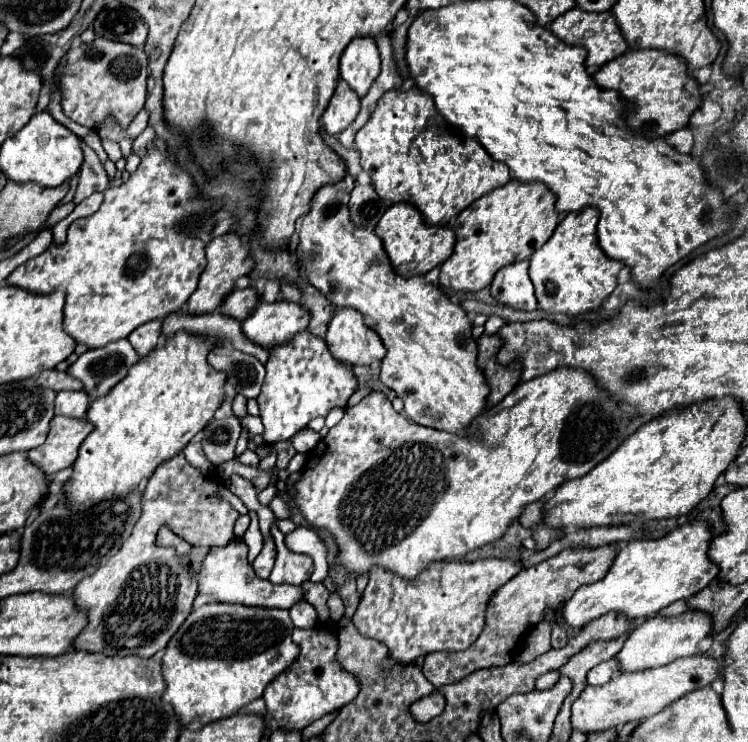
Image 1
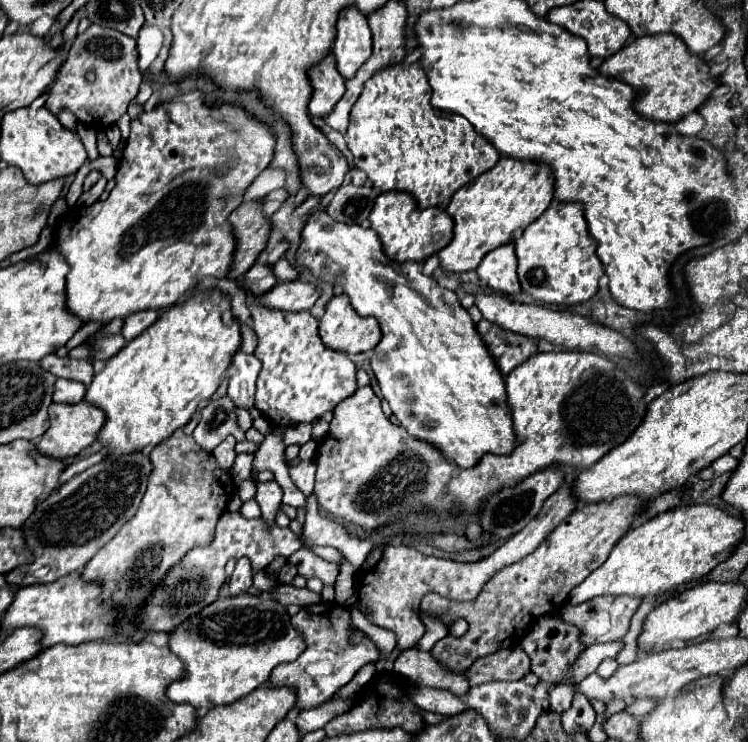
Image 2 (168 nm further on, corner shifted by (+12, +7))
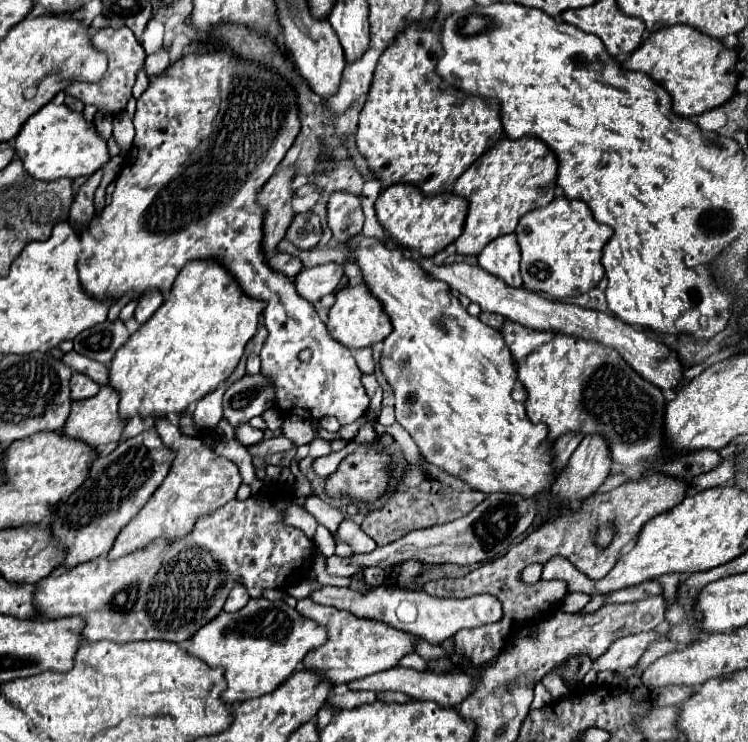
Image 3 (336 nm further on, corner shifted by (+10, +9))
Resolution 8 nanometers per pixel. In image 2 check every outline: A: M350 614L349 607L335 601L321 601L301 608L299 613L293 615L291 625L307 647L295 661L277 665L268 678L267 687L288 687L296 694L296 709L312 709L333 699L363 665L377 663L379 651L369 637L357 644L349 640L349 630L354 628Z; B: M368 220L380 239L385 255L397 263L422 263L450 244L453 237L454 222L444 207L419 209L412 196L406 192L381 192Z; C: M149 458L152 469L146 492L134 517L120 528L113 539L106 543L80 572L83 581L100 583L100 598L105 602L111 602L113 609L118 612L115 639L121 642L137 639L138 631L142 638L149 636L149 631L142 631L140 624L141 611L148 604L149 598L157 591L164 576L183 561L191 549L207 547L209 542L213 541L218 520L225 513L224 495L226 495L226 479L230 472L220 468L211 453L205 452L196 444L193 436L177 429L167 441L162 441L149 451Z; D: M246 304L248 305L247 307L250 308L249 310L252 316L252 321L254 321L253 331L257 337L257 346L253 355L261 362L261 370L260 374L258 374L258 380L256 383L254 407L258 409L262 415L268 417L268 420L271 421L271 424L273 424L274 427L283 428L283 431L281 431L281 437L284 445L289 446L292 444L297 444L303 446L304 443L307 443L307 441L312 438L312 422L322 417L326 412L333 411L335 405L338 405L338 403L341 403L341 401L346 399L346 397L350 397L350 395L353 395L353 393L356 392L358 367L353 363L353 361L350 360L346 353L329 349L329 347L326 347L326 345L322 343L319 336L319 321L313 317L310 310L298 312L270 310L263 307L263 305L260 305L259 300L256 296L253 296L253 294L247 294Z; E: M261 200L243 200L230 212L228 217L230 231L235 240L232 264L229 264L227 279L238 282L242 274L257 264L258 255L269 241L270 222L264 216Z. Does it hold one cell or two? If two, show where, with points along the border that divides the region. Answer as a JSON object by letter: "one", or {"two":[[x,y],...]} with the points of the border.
{"A":"one","B":"one","C":"one","D":{"two":[[310,424],[305,421],[295,422],[283,428]]},"E":"one"}

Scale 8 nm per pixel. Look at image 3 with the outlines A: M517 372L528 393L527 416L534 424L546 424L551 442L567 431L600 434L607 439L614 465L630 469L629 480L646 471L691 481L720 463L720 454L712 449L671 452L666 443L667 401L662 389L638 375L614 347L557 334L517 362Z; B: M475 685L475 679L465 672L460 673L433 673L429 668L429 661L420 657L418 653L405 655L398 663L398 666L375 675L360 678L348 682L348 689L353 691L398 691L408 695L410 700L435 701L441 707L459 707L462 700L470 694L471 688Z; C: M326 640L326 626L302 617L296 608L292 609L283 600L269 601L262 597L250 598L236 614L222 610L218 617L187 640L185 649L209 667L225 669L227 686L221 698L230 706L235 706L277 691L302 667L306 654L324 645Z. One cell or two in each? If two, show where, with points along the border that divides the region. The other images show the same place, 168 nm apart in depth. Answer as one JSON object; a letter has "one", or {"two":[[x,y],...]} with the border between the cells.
{"A":"one","B":{"two":[[398,666],[411,667],[420,671],[430,669]]},"C":"one"}

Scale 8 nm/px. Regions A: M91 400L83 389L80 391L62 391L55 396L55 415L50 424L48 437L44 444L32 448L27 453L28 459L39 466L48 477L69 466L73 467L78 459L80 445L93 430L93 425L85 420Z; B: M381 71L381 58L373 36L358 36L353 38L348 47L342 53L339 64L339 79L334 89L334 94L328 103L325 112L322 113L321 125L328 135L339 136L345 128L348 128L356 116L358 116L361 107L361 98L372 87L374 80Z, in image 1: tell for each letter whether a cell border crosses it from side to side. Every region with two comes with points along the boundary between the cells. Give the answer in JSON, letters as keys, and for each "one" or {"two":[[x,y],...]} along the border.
{"A":{"two":[[55,415],[70,417],[84,417]]},"B":{"two":[[339,79],[342,79],[360,99]]}}

